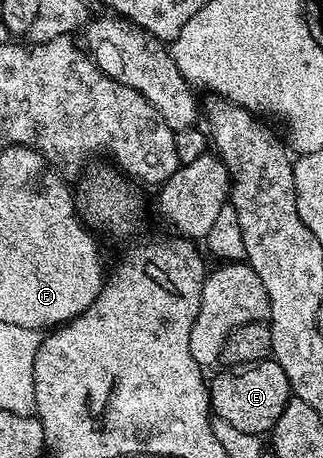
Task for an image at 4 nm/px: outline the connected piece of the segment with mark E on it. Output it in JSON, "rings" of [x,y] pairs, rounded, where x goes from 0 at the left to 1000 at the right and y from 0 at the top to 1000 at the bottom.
{"rings":[[[836,779],[749,806],[690,806],[666,830],[650,830],[647,860],[663,913],[709,919],[709,928],[746,937],[746,945],[805,954],[848,937],[858,910],[870,910],[882,884],[907,869],[882,806]]]}

